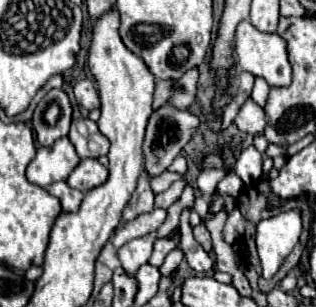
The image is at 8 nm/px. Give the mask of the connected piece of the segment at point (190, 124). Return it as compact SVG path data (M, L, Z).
M169 104L151 114L143 142L145 170L149 170L151 178L167 172L175 156L189 142L197 124L197 116L193 116L189 110L177 112Z

